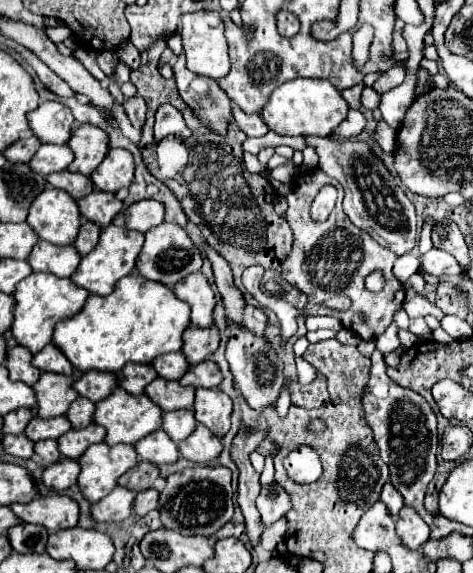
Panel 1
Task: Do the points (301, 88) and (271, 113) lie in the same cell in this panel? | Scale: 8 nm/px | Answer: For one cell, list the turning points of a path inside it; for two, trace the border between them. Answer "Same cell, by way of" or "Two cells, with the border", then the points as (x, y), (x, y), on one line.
Same cell, by way of (285, 98)

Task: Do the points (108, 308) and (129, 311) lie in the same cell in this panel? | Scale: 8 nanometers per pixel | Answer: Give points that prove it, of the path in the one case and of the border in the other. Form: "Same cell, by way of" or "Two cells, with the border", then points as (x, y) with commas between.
Same cell, by way of (119, 309)

